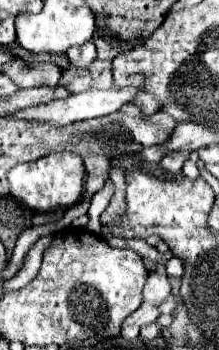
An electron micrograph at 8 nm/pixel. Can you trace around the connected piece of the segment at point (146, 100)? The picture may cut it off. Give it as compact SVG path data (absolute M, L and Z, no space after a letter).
M142 92L142 94L136 98L136 104L142 108L142 114L144 114L144 116L152 116L154 112L162 110L160 100L156 100L156 96L150 94L150 92Z

